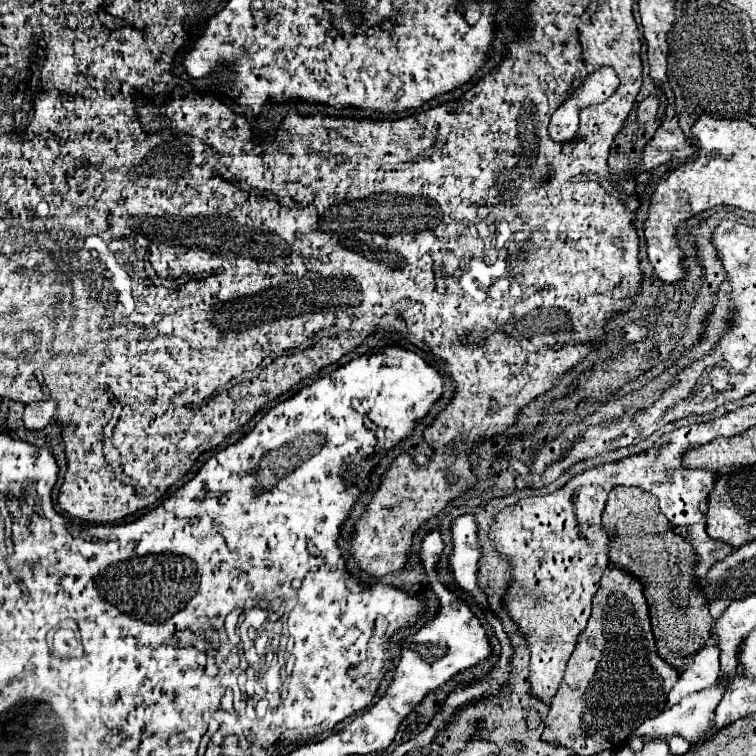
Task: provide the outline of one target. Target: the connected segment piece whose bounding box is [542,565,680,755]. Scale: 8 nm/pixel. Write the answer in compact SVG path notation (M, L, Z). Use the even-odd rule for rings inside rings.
M610 565L602 575L600 589L594 595L592 615L584 633L578 635L576 649L566 665L562 685L558 687L550 703L550 713L546 717L546 729L542 733L542 739L548 743L570 747L576 755L596 755L600 751L624 745L628 733L642 717L656 717L660 713L668 691L678 683L678 679L680 671L662 661L656 653L642 583L634 579L632 573L620 571L618 567Z

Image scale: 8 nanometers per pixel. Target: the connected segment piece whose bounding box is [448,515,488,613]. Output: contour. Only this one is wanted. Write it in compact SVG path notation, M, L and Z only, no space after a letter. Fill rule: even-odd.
M460 515L450 525L452 535L452 553L448 557L448 573L454 579L454 585L470 593L474 603L488 613L486 597L482 597L476 583L476 563L480 559L480 545L476 541L476 521L472 515Z

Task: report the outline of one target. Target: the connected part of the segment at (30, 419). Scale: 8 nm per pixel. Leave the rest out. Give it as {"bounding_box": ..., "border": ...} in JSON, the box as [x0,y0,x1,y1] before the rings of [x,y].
{"bounding_box":[22,399,56,429],"border":[[[48,399],[45,402],[28,403],[24,417],[22,417],[26,429],[44,429],[50,423],[50,419],[54,417],[56,406],[53,399]]]}

